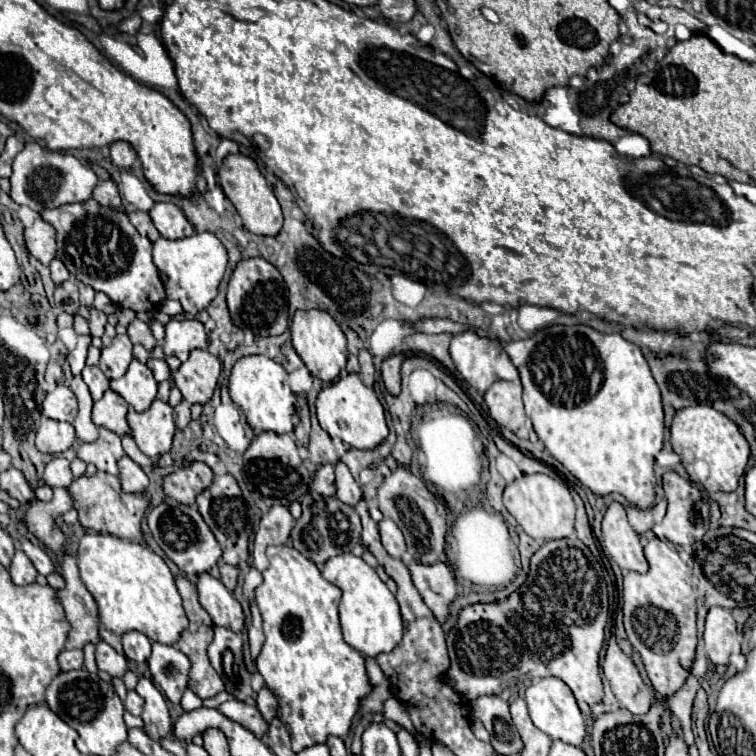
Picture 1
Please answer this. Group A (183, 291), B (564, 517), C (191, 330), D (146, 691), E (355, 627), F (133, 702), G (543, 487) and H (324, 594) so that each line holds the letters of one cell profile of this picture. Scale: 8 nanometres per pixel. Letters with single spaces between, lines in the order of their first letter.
A
B G
C
D
E
F
H

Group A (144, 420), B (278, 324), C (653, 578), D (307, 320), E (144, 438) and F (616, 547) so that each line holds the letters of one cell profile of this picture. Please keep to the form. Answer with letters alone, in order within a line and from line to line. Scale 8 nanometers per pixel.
A E
B
C
D
F

